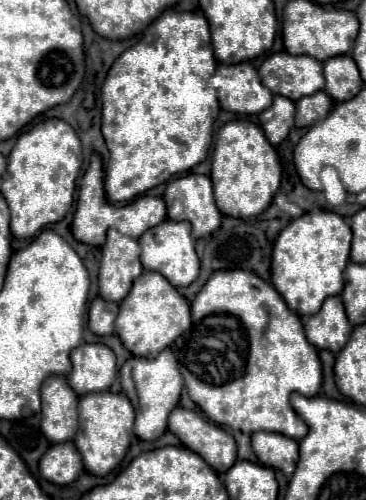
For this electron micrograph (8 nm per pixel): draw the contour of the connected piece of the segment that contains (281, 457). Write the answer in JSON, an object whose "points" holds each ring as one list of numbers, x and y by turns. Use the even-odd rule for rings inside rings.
{"points":[[259,431,251,435,253,451,259,463,283,471,287,477,295,471,295,461,299,459,299,443,291,437]]}

